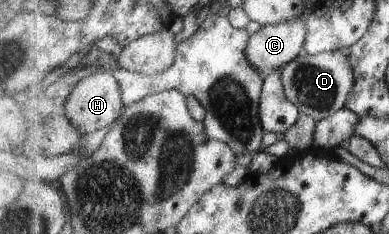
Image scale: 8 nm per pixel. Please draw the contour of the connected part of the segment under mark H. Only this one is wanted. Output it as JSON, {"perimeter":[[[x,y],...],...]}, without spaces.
{"perimeter":[[[107,70],[81,80],[71,92],[63,111],[72,120],[73,126],[76,126],[84,136],[113,125],[122,116],[123,108],[125,108],[123,88],[114,77],[112,70]]]}

